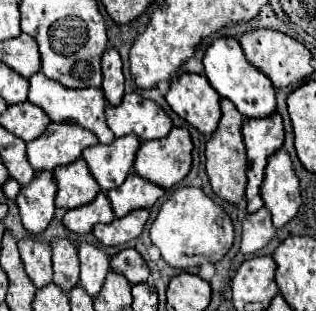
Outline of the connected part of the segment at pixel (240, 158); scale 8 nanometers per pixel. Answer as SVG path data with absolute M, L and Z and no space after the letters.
M221 99L221 111L223 117L219 121L219 127L205 145L205 159L207 159L205 167L213 193L231 205L239 205L241 199L245 197L245 187L247 187L247 157L241 135L243 115L233 107L233 103L229 103L229 99Z

